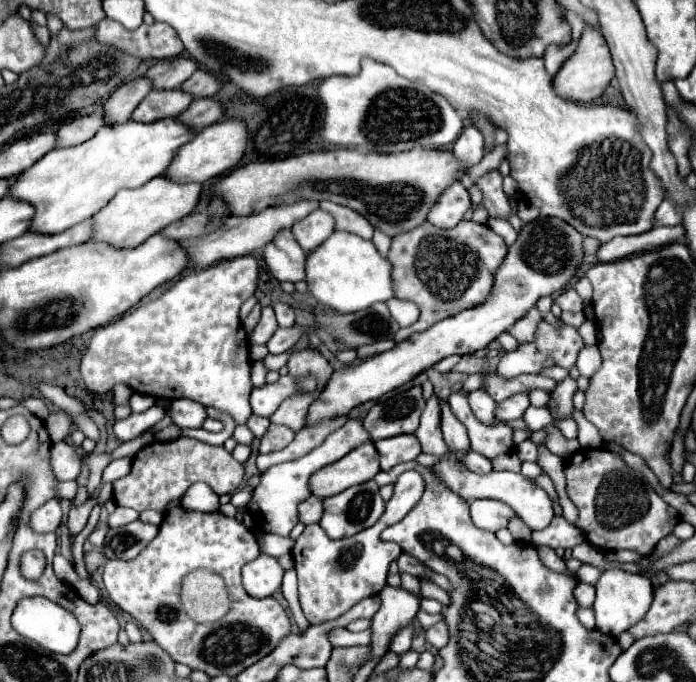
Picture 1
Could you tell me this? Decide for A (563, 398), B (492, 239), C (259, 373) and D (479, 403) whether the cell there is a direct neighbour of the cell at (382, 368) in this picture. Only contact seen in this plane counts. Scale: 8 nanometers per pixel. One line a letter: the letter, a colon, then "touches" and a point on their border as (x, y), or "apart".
A: apart
B: touches (463, 309)
C: apart
D: apart

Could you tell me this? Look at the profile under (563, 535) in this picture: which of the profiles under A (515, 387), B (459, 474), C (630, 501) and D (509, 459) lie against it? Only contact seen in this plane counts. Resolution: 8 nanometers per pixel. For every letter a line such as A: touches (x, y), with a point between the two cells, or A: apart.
A: apart
B: touches (545, 527)
C: touches (581, 532)
D: apart

